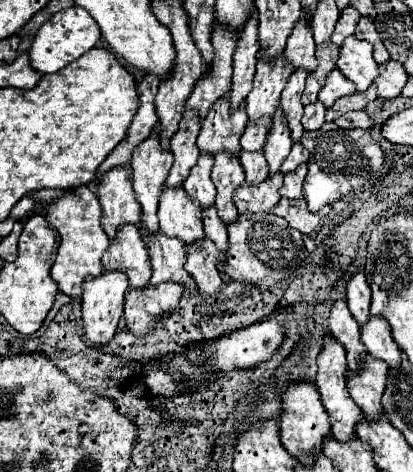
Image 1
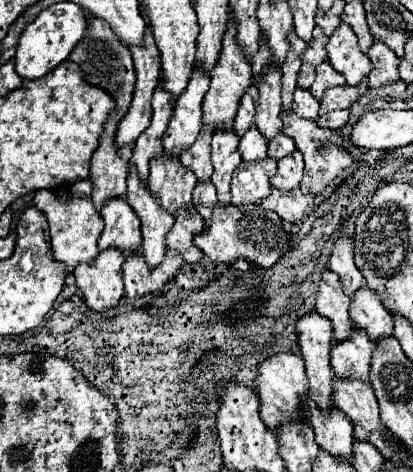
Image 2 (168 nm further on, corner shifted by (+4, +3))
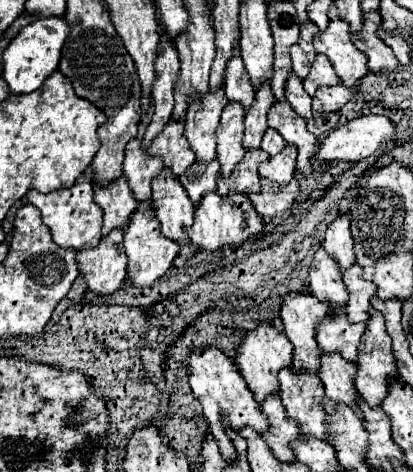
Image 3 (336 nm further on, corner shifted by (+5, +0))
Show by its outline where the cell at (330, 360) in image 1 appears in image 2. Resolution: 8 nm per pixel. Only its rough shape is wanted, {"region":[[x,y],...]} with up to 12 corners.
{"region":[[311,311],[297,321],[309,399],[329,413],[331,321]]}

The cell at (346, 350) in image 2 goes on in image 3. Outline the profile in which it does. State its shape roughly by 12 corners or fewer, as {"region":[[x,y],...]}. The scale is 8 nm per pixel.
{"region":[[328,310],[316,328],[324,352],[356,362],[366,322]]}

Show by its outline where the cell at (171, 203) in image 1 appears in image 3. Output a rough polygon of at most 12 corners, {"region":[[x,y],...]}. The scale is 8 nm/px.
{"region":[[170,120],[148,152],[180,176],[196,156],[184,122]]}

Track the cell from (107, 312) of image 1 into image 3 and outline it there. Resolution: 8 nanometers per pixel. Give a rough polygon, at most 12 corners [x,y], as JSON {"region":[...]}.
{"region":[[122,230],[76,252],[80,274],[100,296],[126,280]]}

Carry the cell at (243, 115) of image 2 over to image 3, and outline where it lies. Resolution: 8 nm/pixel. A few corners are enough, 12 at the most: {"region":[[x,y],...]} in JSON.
{"region":[[240,48],[228,62],[224,90],[230,102],[248,110],[254,88],[248,80]]}

